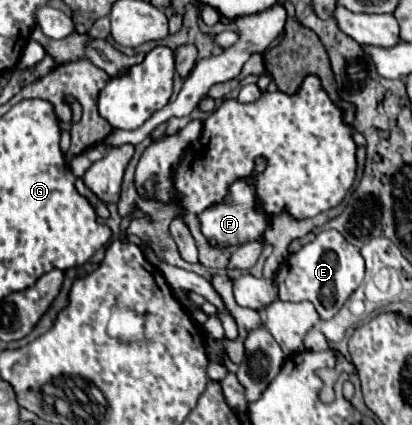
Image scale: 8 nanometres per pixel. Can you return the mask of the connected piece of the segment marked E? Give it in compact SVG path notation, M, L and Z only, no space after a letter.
M323 230L315 236L313 242L305 244L301 250L289 254L285 262L279 266L275 284L279 288L279 300L285 302L301 302L309 300L317 314L327 320L333 318L349 294L363 282L365 276L365 260L359 248L351 246L337 230Z

